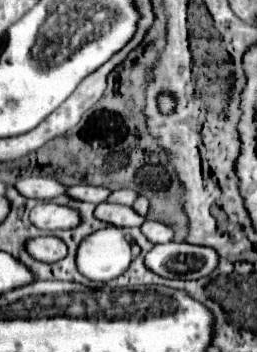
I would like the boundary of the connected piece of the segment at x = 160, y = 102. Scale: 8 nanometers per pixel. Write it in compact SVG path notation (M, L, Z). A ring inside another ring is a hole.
M165 90L165 92L161 92L161 94L157 96L157 108L159 108L161 114L173 114L175 98L173 98L173 94L171 94L169 90Z

